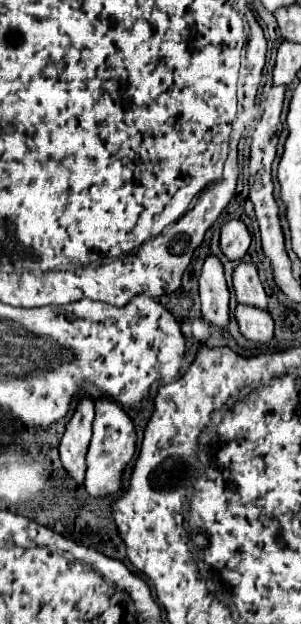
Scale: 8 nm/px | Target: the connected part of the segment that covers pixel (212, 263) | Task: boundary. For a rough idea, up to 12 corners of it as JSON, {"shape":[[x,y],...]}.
{"shape":[[208,255],[200,275],[206,323],[230,323],[228,287],[218,257]]}

